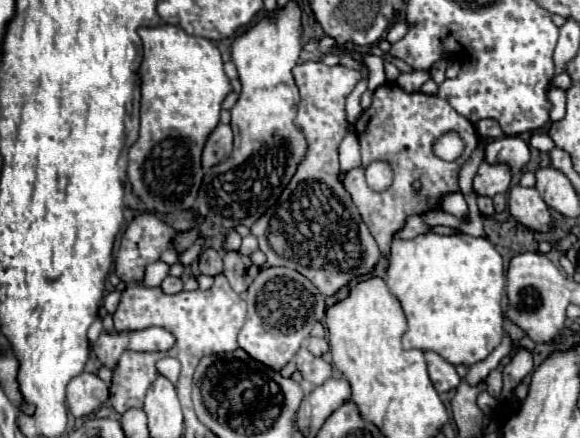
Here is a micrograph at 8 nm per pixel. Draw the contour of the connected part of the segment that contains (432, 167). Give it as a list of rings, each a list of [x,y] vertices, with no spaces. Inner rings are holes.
[[[385,82],[375,90],[373,104],[357,120],[355,132],[361,144],[363,168],[373,160],[385,160],[393,166],[393,174],[395,174],[393,184],[387,192],[381,194],[369,190],[363,168],[349,170],[343,178],[343,184],[349,190],[373,238],[377,240],[381,254],[389,258],[391,242],[395,234],[405,226],[409,216],[413,214],[421,216],[425,212],[437,210],[445,194],[459,192],[459,182],[457,182],[459,170],[469,160],[471,152],[477,148],[479,134],[475,126],[467,118],[461,118],[443,98],[427,96],[423,92],[405,92],[393,82]],[[447,130],[457,130],[465,140],[465,152],[455,162],[445,162],[431,152],[431,142]],[[415,180],[421,182],[419,190],[413,188]]]

